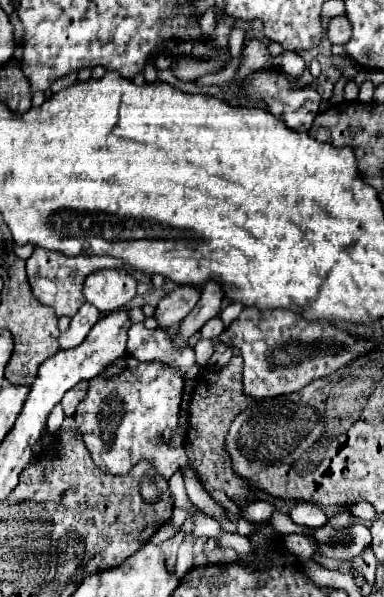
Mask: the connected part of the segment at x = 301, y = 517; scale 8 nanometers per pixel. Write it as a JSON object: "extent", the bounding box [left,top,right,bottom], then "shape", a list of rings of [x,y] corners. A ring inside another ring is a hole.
{"extent":[290,504,332,526],"shape":[[[298,504],[290,510],[290,518],[296,524],[306,524],[306,526],[324,526],[332,514],[328,510],[322,510],[314,504]]]}

